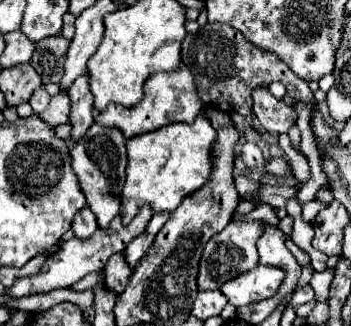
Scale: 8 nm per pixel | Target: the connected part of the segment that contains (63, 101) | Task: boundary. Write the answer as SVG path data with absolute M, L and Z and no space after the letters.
M59 93L51 99L49 107L41 113L41 119L45 119L51 125L61 125L61 123L69 123L69 113L71 113L71 99L69 93Z

